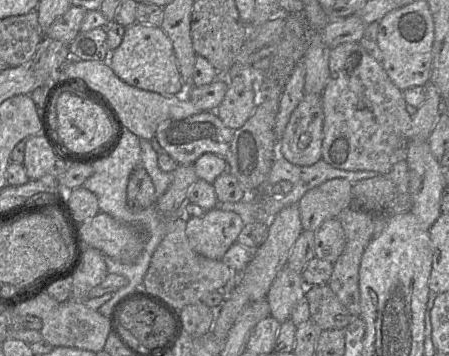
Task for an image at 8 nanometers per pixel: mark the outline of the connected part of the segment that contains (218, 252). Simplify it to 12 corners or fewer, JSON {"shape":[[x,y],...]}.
{"shape":[[214,207],[187,217],[186,235],[198,254],[222,260],[245,223]]}

